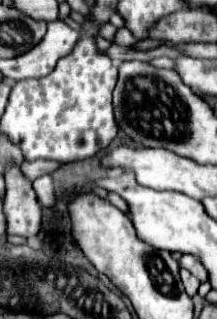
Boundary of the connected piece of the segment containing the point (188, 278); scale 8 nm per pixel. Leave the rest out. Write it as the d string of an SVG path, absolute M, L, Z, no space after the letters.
M180 270L180 276L182 276L182 284L184 284L184 288L186 288L186 294L188 294L188 296L194 296L194 294L198 292L198 286L200 286L198 278L194 278L188 270Z

